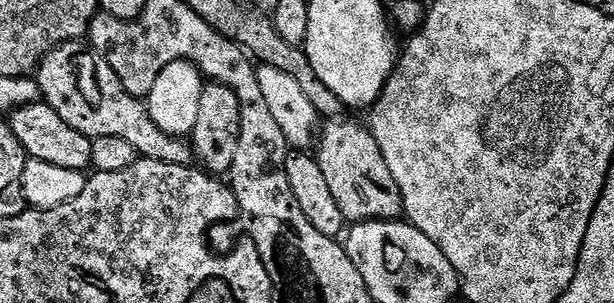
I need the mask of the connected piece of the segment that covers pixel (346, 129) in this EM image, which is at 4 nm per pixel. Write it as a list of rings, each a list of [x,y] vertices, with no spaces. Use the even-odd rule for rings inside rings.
[[[332,119],[328,125],[319,130],[318,144],[314,149],[316,162],[322,167],[322,175],[326,175],[326,184],[342,210],[345,222],[359,223],[362,221],[395,221],[403,214],[402,191],[398,183],[394,183],[394,175],[390,175],[390,167],[386,167],[386,159],[382,159],[382,147],[374,139],[371,128],[358,125],[354,121]]]

